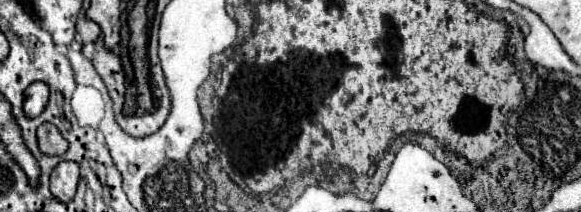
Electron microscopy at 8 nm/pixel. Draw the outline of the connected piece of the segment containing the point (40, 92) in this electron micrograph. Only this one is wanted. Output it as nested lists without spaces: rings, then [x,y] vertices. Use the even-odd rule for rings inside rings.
[[[44,82],[30,84],[24,92],[24,106],[22,106],[24,116],[26,118],[36,118],[44,110],[44,106],[48,104],[48,94],[50,92],[48,92],[48,86]]]

